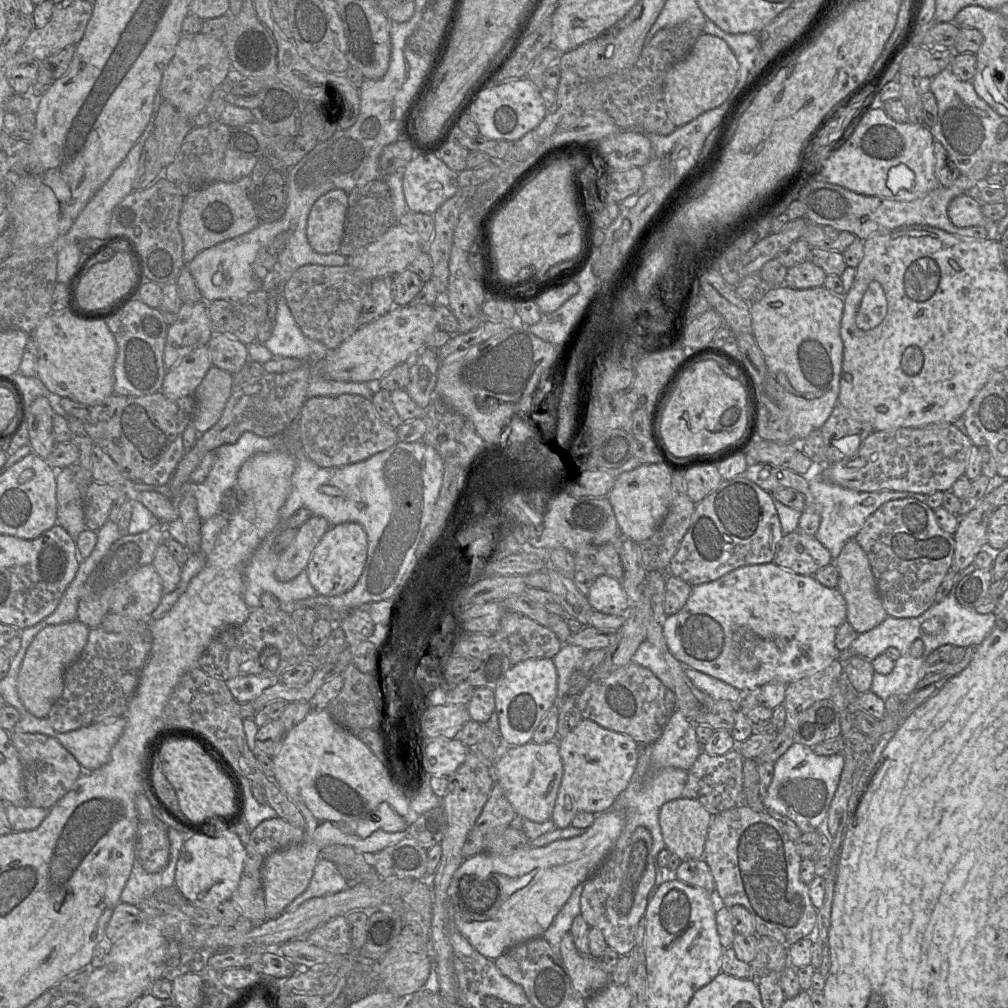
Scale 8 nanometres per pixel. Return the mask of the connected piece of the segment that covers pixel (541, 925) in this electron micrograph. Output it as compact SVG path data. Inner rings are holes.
M608 809L595 815L593 824L580 836L543 847L525 846L503 854L482 852L464 859L451 879L448 896L456 928L481 955L494 961L511 947L542 937L572 891L598 869L614 849L625 824L625 814L621 809Z

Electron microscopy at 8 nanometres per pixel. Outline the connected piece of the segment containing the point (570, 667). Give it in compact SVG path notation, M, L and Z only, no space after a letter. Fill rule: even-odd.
M563 644L559 652L552 658L557 674L556 704L560 699L569 695L569 680L574 670L580 666L580 661L586 653L586 649L573 644Z

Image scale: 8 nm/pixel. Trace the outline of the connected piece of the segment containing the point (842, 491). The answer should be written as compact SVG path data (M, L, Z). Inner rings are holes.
M822 474L809 481L809 490L803 495L806 498L806 505L817 503L821 506L820 526L814 537L828 549L833 561L837 559L845 543L849 539L855 538L867 518L881 505L891 500L904 498L914 498L926 504L929 496L908 491L856 491L828 481Z

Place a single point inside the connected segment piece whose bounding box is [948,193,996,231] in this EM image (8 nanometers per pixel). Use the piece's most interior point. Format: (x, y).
(964, 211)

